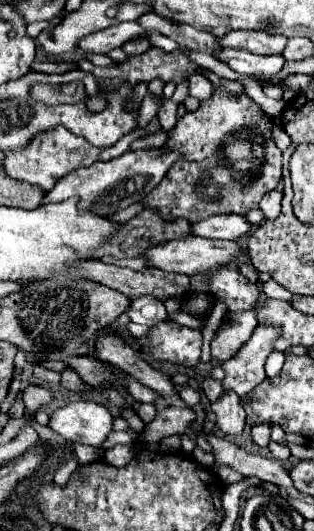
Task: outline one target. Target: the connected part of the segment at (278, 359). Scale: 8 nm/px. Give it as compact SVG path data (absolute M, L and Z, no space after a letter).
M274 351L271 353L265 363L265 372L267 377L275 377L279 375L282 365L285 362L285 354Z

